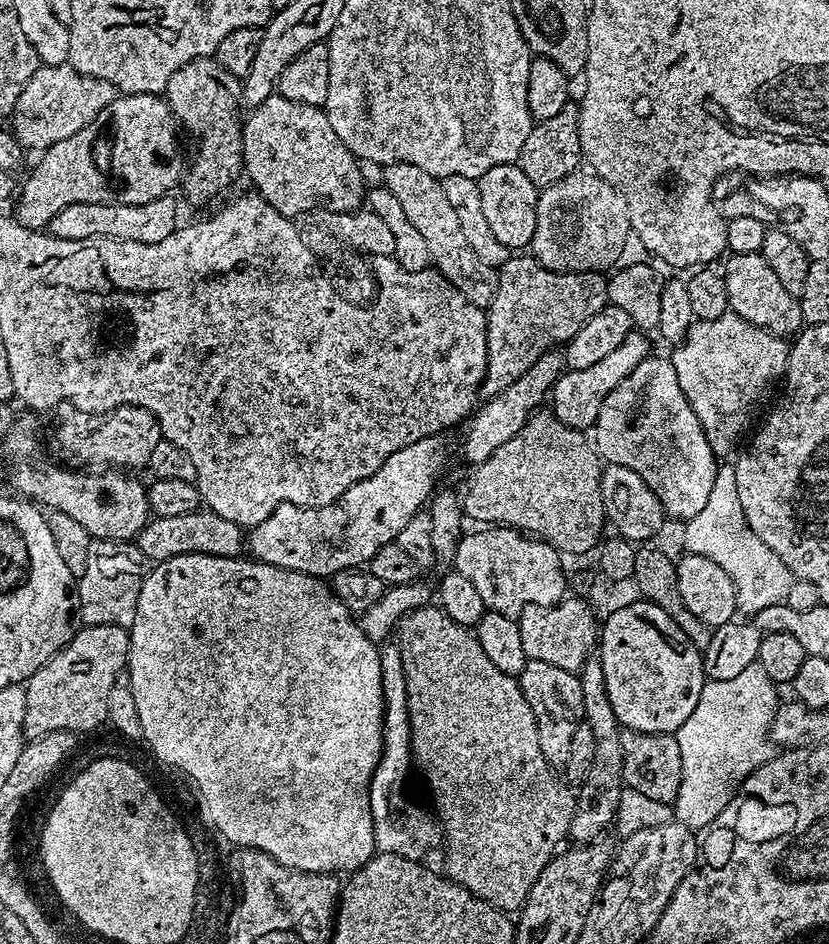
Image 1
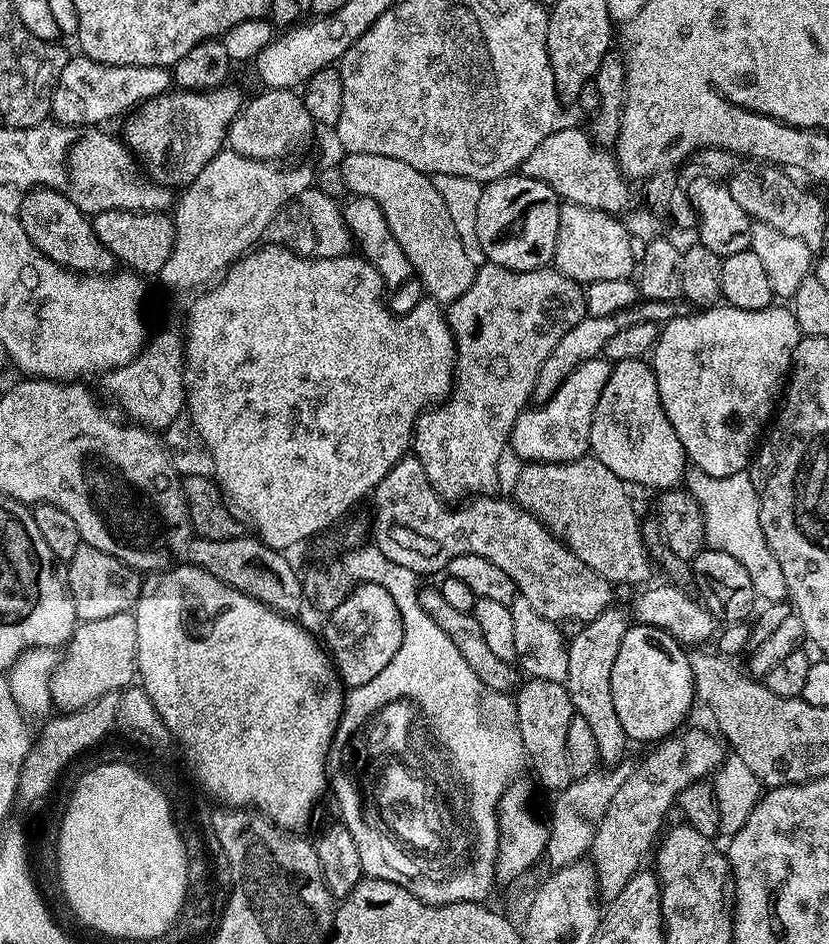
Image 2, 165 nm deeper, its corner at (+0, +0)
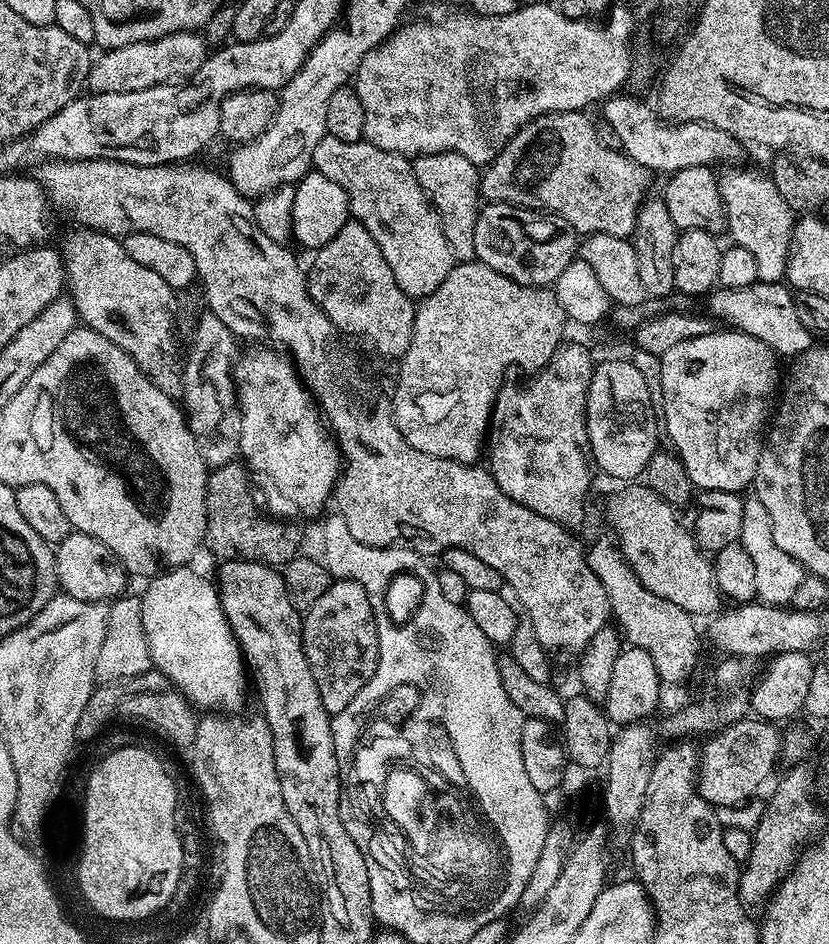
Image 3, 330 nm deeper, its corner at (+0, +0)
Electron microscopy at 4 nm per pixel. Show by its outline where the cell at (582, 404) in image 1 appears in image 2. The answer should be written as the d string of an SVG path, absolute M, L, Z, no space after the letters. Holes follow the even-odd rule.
M603 358L582 362L566 378L549 400L529 406L520 413L512 427L510 452L521 456L524 462L542 464L571 464L581 459L590 448L590 426L594 406L602 398L602 386L610 382L613 361Z

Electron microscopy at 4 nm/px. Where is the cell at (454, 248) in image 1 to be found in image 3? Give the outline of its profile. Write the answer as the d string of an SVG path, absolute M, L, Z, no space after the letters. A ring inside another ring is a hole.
M326 135L322 142L318 142L318 150L314 150L312 168L326 174L326 178L338 182L338 186L346 190L351 215L359 220L362 226L366 226L366 230L370 230L374 242L378 242L378 250L382 250L382 258L386 258L386 266L390 266L394 274L394 282L402 286L407 296L423 298L438 290L438 286L442 286L454 263L452 247L450 242L446 242L439 214L424 193L418 178L414 178L412 160L409 157L387 152L367 142L342 142Z

